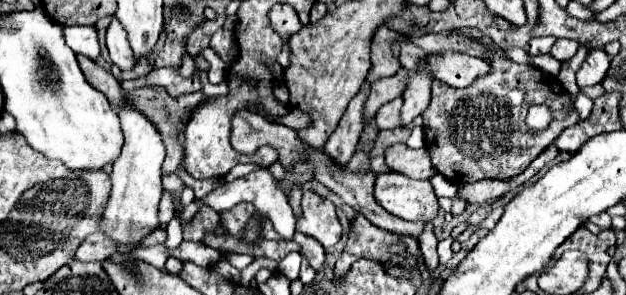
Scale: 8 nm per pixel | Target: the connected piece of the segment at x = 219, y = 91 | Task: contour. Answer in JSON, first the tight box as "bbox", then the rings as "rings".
{"bbox":[203,74,227,96],"rings":[[[205,74],[205,78],[203,78],[203,94],[207,94],[207,96],[227,96],[227,84],[225,82],[221,82],[221,84],[211,84],[211,82],[207,82],[207,74]]]}

